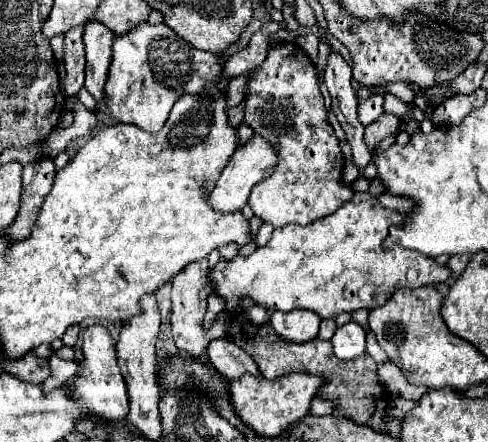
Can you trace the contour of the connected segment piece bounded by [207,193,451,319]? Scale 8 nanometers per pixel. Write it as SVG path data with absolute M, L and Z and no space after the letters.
M355 193L345 205L341 205L335 213L313 221L311 225L285 225L275 229L267 245L259 247L253 255L233 259L219 259L219 263L209 269L209 289L225 299L227 311L239 311L243 301L249 297L255 305L261 305L269 311L293 311L293 309L309 309L315 311L321 319L331 319L337 313L351 313L355 309L375 309L385 305L391 295L403 287L415 289L423 285L435 285L449 279L449 269L439 267L435 259L425 257L411 249L385 249L383 241L391 225L401 223L401 213L393 209L383 209L377 199L369 193Z

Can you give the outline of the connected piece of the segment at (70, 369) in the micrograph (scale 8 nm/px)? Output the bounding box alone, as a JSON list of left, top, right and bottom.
[42,355,78,393]

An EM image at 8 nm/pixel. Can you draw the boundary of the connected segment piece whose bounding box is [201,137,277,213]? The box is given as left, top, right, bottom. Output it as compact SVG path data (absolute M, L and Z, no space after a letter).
M253 137L247 145L235 149L235 153L231 155L227 167L223 169L223 175L219 177L217 185L213 185L211 189L209 187L203 187L201 191L205 193L207 203L215 211L221 211L221 213L241 211L247 205L247 199L249 199L249 193L251 193L253 185L259 183L261 179L269 177L269 173L273 173L273 165L277 165L275 149L267 141L261 141L261 137Z

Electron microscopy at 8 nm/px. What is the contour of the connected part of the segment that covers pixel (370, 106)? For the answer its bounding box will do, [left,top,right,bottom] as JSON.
[357,95,383,125]

